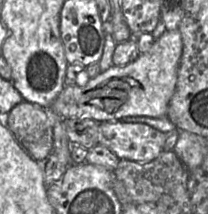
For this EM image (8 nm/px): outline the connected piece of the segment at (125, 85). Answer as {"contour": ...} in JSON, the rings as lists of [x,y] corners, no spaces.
{"contour":[[[178,29],[166,30],[150,50],[139,54],[135,61],[125,66],[113,65],[90,78],[84,86],[64,86],[50,108],[63,119],[91,118],[97,122],[120,121],[128,116],[166,117],[176,88],[181,54],[181,33]]]}

